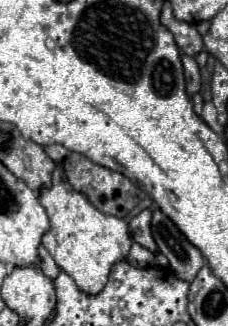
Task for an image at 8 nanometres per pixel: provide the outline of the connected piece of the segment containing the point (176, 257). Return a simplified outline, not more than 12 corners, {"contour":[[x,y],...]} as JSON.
{"contour":[[153,207],[151,231],[171,271],[193,281],[205,259]]}

